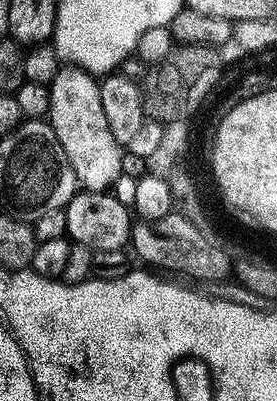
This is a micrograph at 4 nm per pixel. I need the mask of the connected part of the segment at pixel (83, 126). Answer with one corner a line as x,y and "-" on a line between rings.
62,65
50,83
50,109
48,121
76,173
79,188
87,191
110,191
121,171
123,144
112,137
108,121
104,117
104,108
100,102
99,80
78,67

